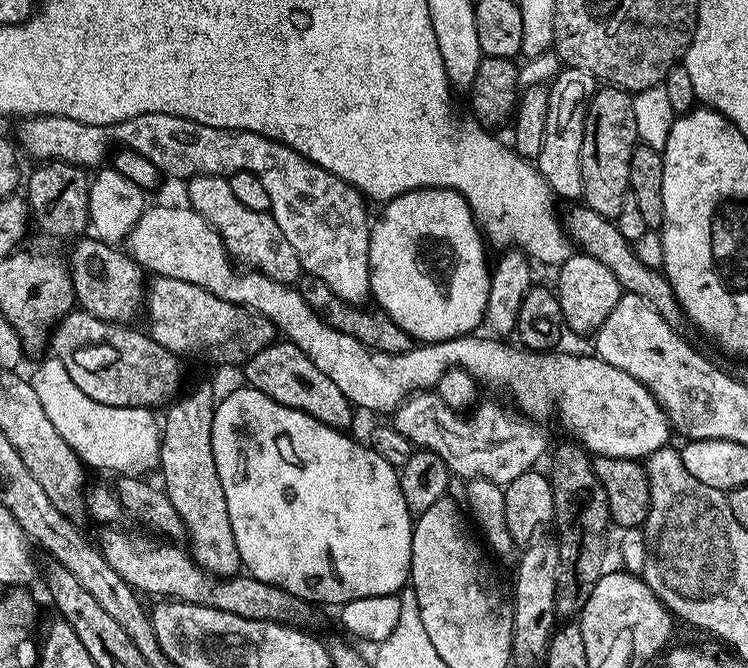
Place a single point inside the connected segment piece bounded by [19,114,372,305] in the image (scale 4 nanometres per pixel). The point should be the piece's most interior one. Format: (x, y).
(325, 219)

